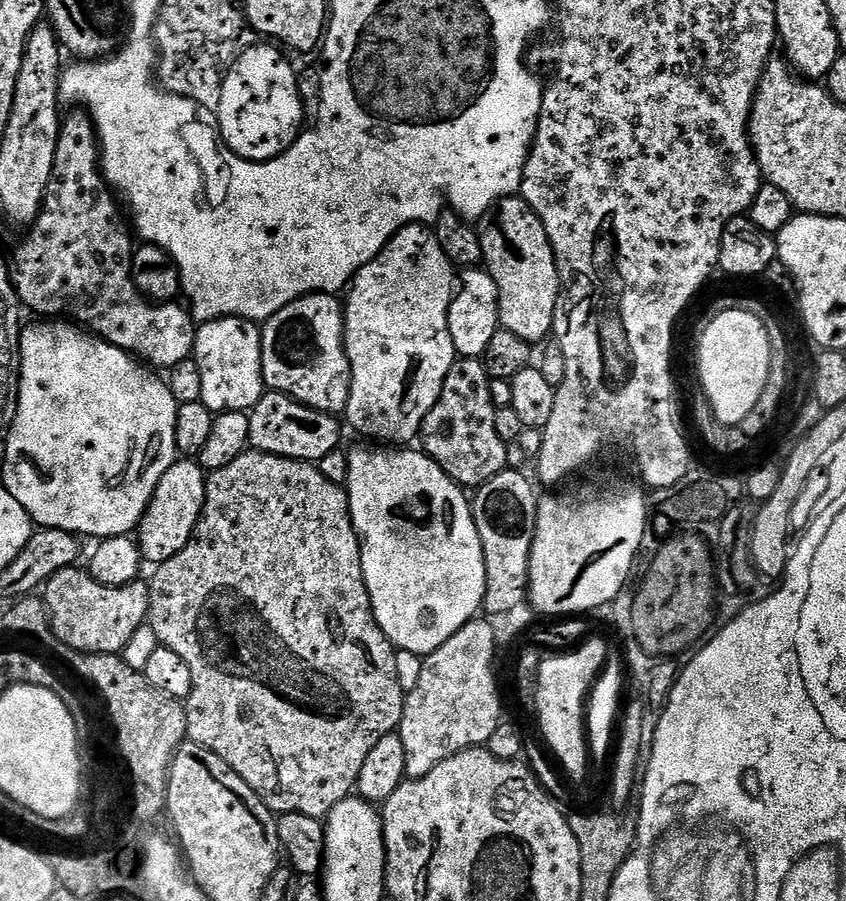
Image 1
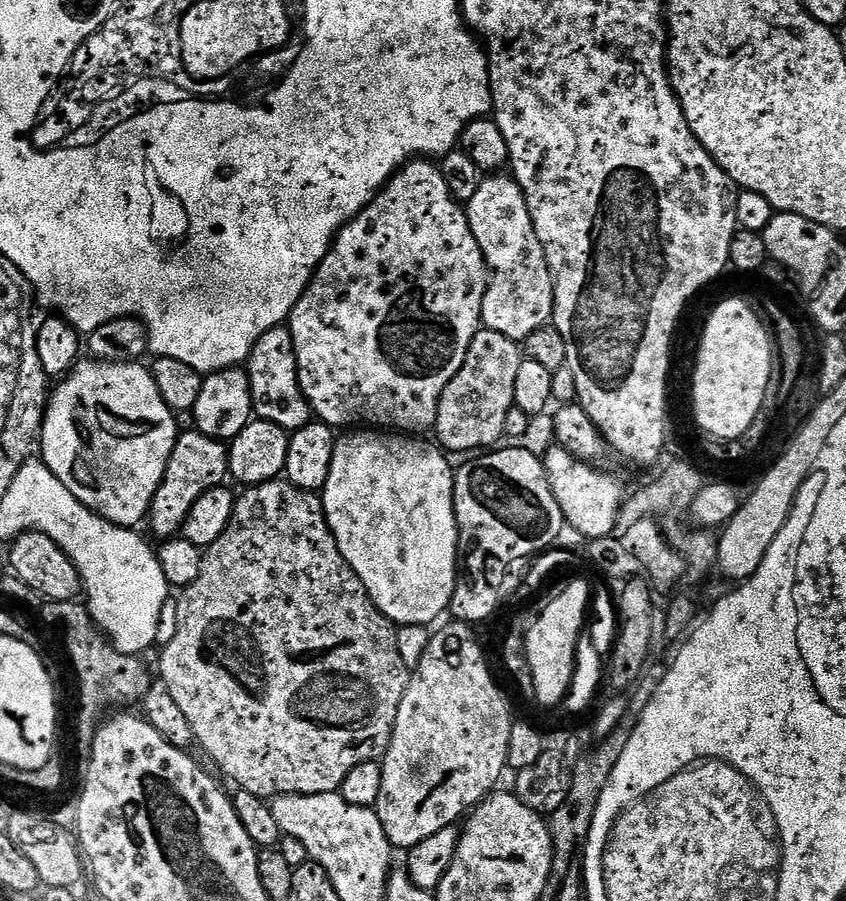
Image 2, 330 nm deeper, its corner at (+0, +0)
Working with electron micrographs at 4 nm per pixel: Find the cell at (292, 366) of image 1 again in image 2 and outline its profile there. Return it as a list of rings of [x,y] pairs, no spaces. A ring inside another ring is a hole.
[[[287,327],[272,328],[254,346],[246,361],[248,390],[252,395],[252,411],[259,419],[268,420],[285,430],[304,428],[314,413],[300,390],[296,374],[296,355],[292,335]]]

